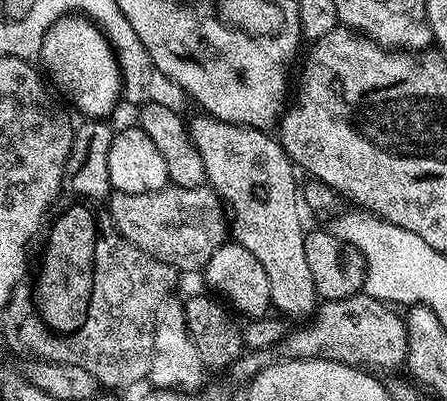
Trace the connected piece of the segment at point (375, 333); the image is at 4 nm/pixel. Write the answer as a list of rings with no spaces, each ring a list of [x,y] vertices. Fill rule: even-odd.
[[[365,292],[345,297],[344,300],[324,300],[311,319],[310,328],[298,330],[281,343],[279,357],[292,359],[331,359],[333,362],[356,366],[372,372],[388,372],[405,363],[407,330],[405,319],[392,312],[387,303],[370,297]]]

